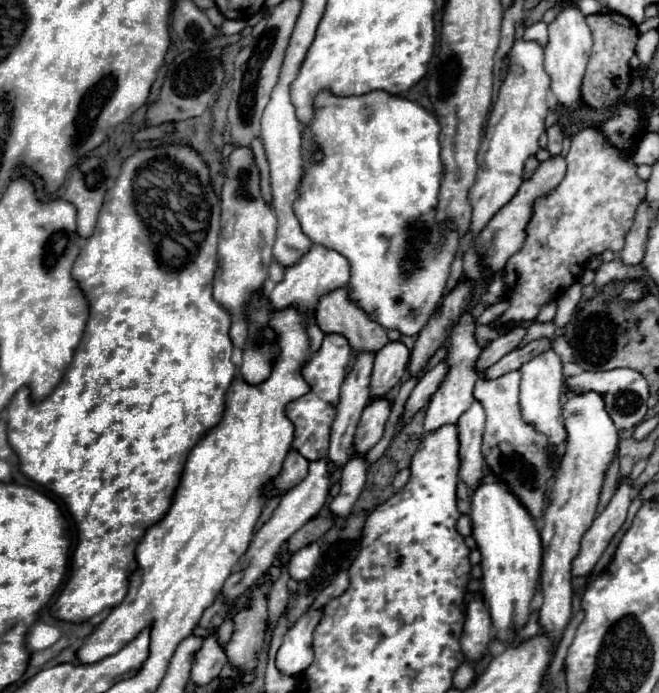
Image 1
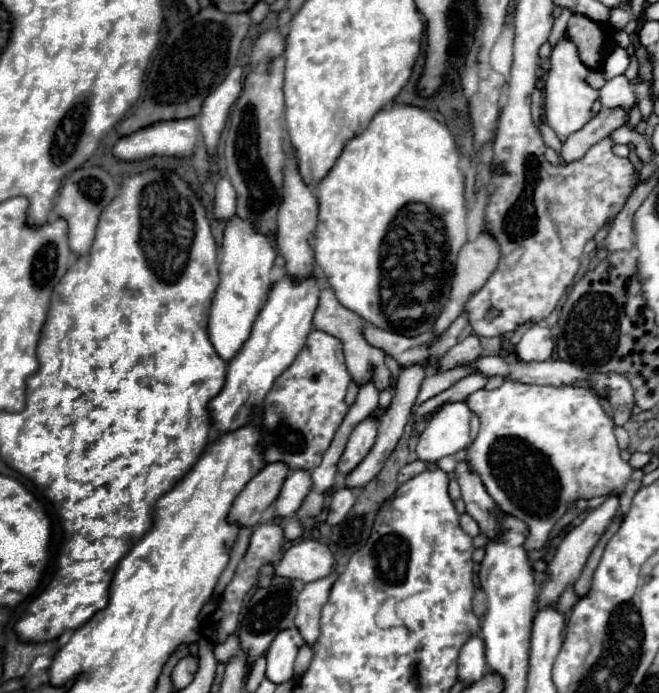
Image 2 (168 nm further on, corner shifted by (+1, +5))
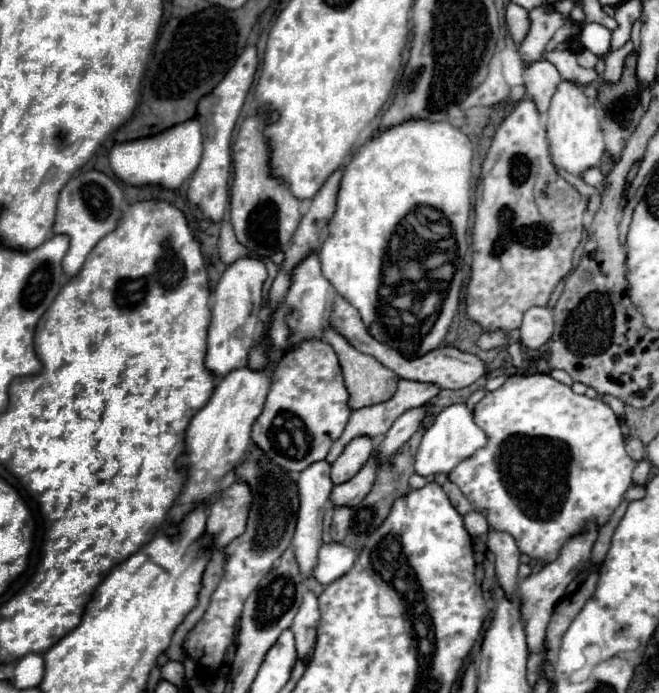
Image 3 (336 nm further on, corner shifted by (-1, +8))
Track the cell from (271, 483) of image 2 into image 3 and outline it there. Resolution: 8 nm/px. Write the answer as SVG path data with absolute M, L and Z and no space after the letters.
M234 482L214 504L210 504L206 532L214 536L214 548L224 548L244 534L250 506L252 488L246 482Z

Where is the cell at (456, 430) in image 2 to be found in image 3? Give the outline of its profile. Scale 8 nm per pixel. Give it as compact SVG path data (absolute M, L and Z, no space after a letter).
M452 404L444 408L436 416L434 424L424 432L424 438L416 454L416 472L422 476L440 474L440 472L448 474L462 458L468 458L470 454L474 454L474 450L482 448L484 444L486 444L486 434L482 434L482 430L474 424L468 408L464 404Z

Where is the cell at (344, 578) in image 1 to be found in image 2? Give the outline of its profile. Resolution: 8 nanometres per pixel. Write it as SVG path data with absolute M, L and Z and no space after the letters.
M336 573L324 577L320 581L306 583L298 595L298 613L296 613L296 627L306 643L314 645L320 635L320 609L328 601L328 593L332 583L336 581Z

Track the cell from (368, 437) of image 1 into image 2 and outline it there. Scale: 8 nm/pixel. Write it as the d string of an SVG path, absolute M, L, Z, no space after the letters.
M368 417L360 425L356 425L338 461L338 473L348 475L368 455L368 451L376 441L376 433L378 433L378 421L374 417Z

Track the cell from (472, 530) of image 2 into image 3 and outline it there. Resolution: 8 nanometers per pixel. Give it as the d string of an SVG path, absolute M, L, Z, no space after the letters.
M468 512L466 516L464 516L464 526L466 526L466 530L468 530L468 534L470 536L484 536L486 532L488 532L488 520L486 520L486 516L484 514L480 514L480 512Z

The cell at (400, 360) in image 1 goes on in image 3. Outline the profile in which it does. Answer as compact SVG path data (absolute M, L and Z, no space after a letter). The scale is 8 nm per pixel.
M320 460L308 466L297 481L298 496L300 496L300 508L298 508L298 522L291 542L291 549L294 550L295 558L300 564L302 576L312 576L312 568L316 566L318 546L322 546L322 520L324 520L324 508L332 494L332 478L330 478L330 462Z

